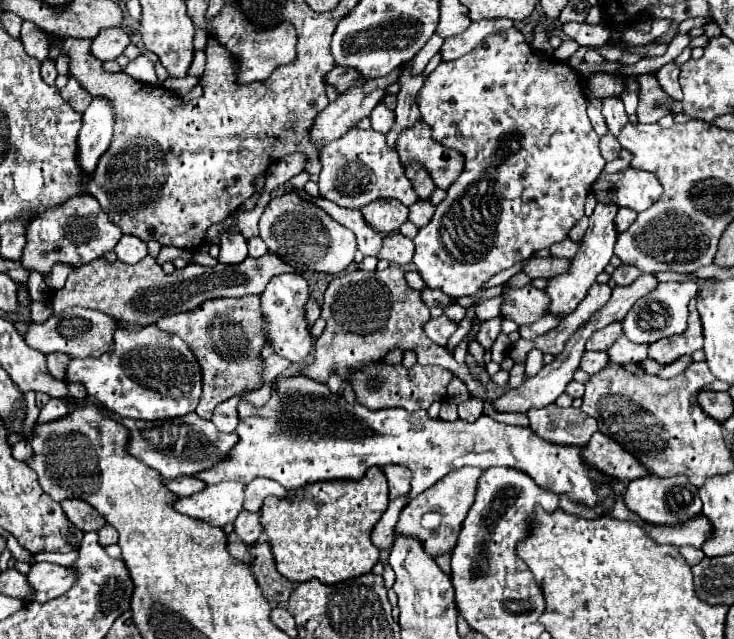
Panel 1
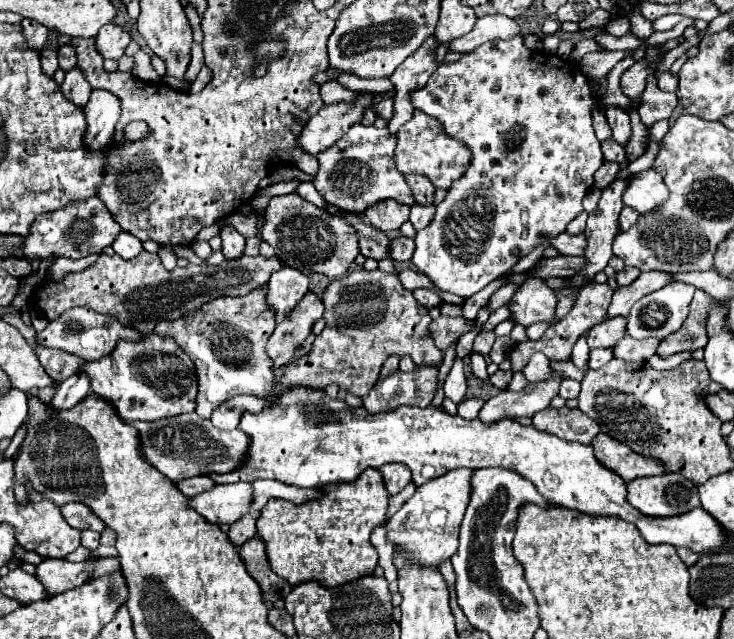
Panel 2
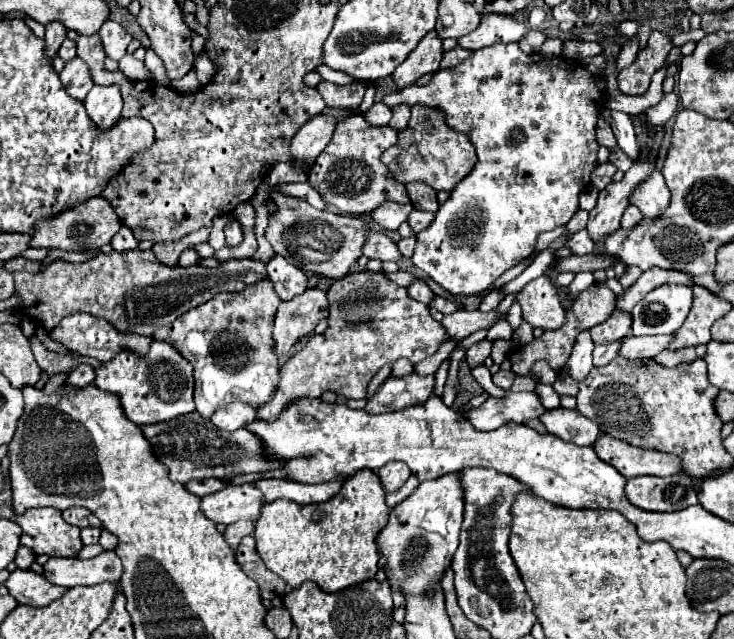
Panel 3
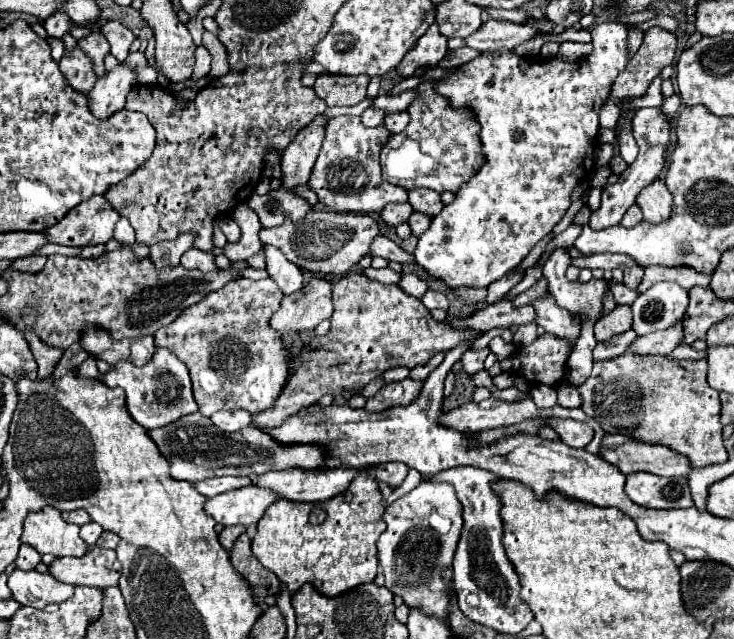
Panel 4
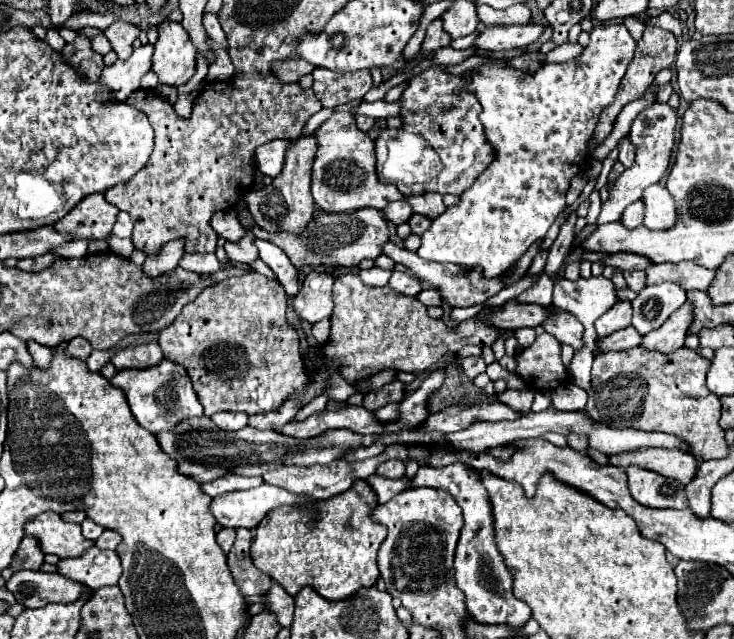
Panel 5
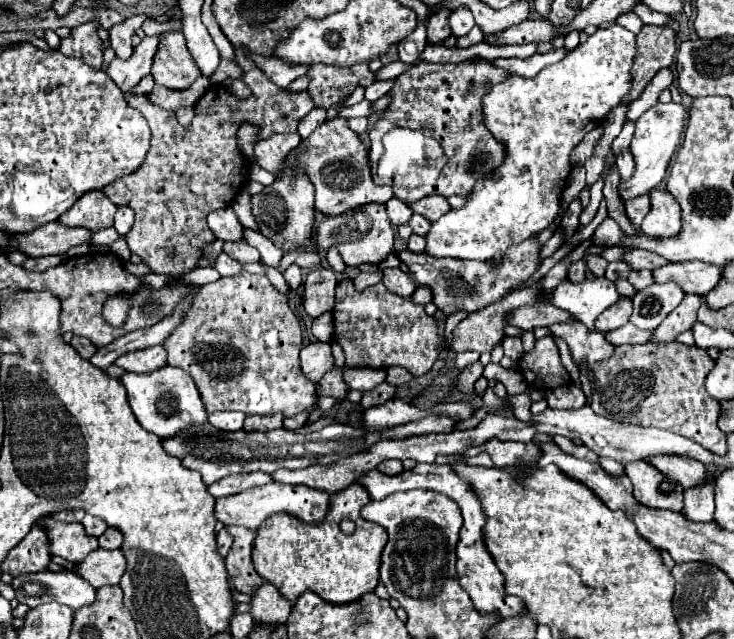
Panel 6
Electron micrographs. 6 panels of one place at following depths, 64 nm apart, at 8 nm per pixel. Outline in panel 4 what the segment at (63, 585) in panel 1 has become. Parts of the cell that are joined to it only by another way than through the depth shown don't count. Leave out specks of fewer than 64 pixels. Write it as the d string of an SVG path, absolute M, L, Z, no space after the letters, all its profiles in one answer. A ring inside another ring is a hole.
M94 548L88 550L80 558L56 558L50 564L50 574L66 584L82 584L94 588L108 588L118 586L120 578L120 562L114 556L114 550Z

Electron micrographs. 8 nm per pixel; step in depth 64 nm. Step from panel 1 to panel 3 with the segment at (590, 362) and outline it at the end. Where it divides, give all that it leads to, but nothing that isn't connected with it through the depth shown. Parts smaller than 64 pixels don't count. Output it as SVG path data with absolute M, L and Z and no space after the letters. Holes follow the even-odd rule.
M610 342L610 344L600 344L594 348L594 366L606 366L610 360L614 360L620 352L622 342Z

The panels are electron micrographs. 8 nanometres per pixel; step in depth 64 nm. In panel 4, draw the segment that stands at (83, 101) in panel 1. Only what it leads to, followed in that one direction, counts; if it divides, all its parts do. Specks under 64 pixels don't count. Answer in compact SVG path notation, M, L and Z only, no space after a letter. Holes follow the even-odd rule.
M80 46L72 48L70 52L64 52L60 60L60 70L66 74L70 86L80 92L92 90L98 80L98 76L94 74L94 62L86 58L86 52Z

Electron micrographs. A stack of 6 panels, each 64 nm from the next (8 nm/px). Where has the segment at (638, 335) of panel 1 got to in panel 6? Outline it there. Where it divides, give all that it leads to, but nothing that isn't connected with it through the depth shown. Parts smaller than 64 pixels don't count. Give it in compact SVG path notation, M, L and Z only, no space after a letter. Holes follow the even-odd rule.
M674 282L652 284L632 298L634 312L630 316L630 322L638 328L654 330L682 302L682 298L684 290L680 290Z

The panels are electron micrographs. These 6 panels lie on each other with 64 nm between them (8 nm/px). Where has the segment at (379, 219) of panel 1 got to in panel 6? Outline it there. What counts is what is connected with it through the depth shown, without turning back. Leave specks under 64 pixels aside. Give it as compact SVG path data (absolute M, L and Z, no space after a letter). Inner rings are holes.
M390 198L390 202L386 202L386 208L388 208L388 218L394 226L406 224L412 216L412 208L408 204L400 202L398 198Z

